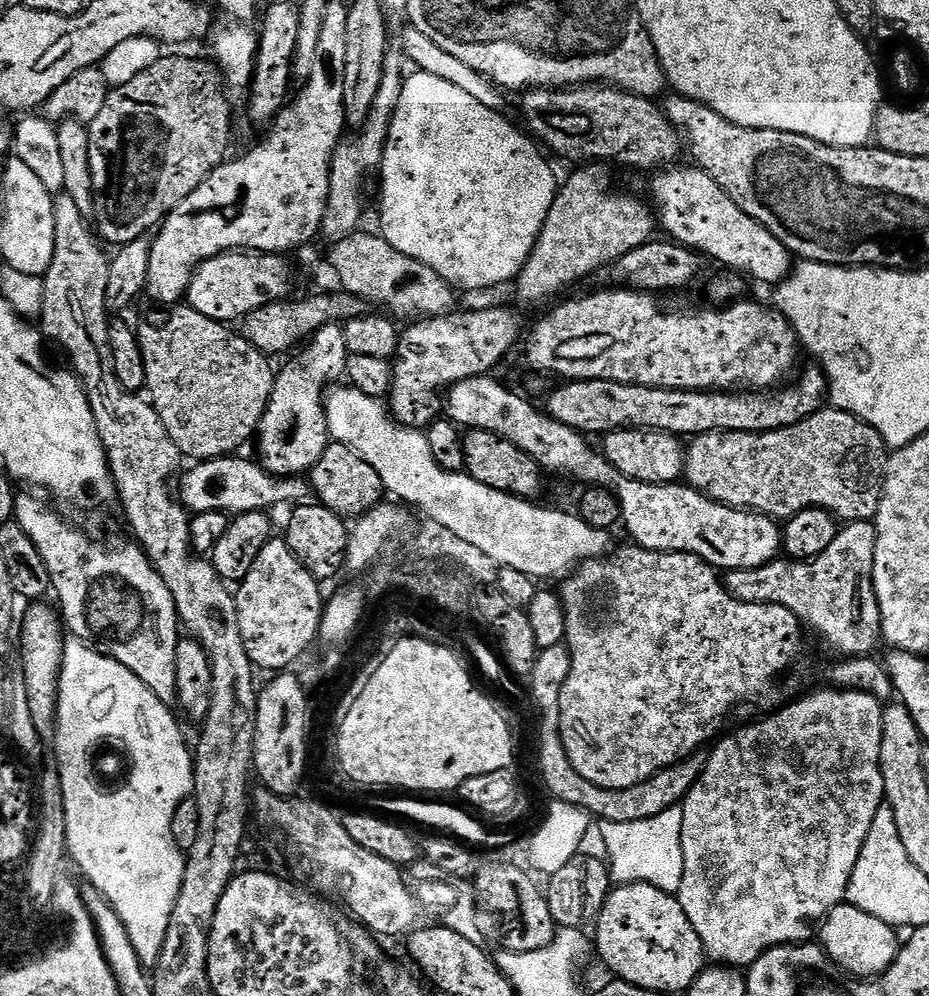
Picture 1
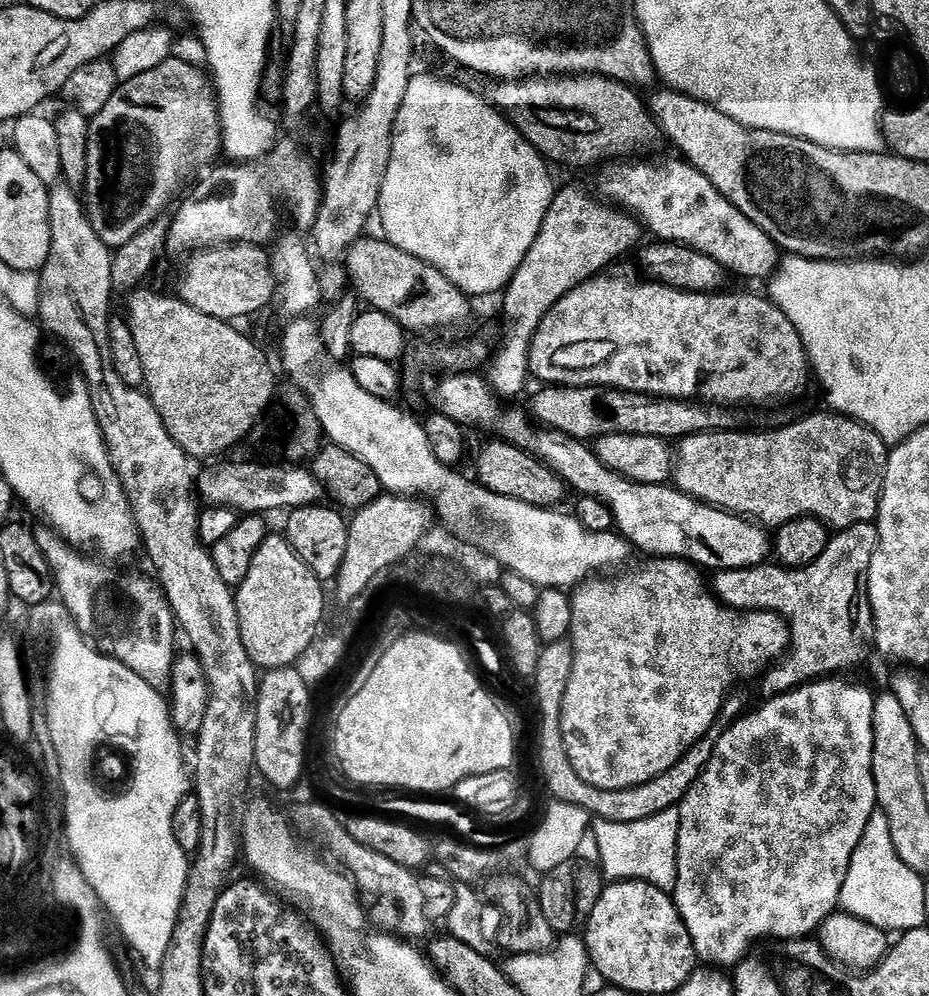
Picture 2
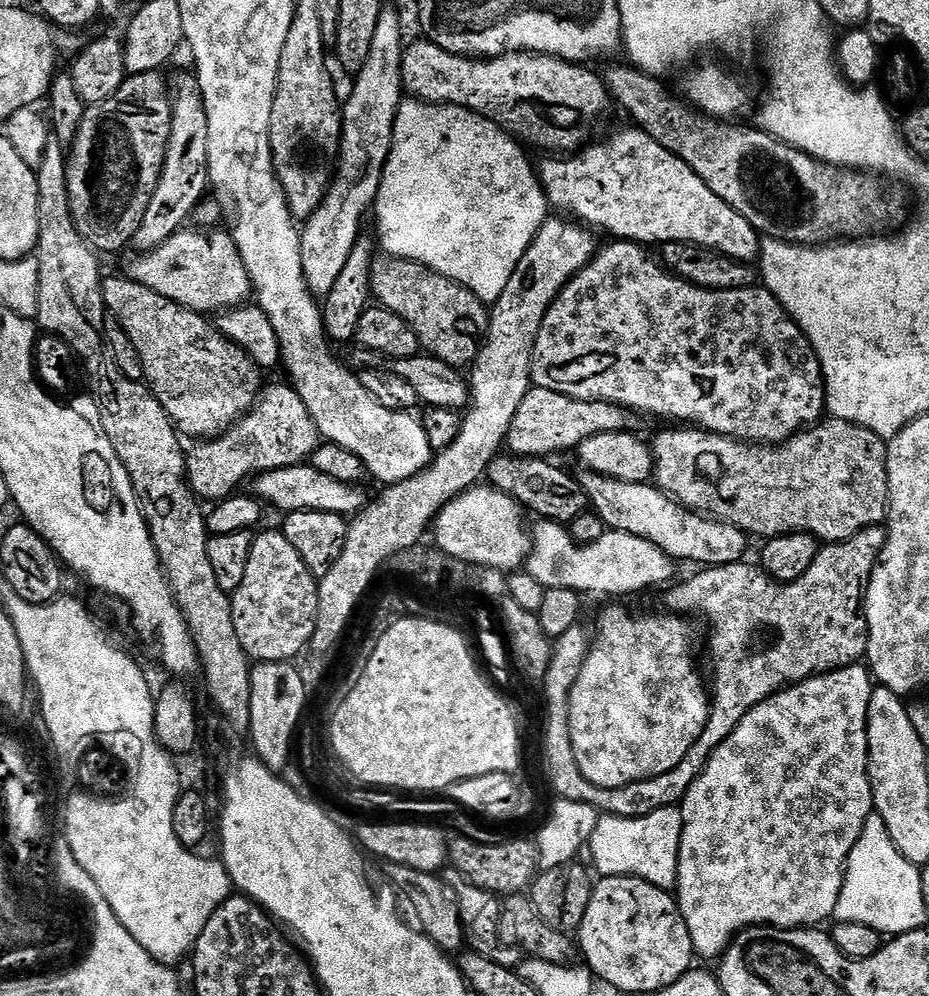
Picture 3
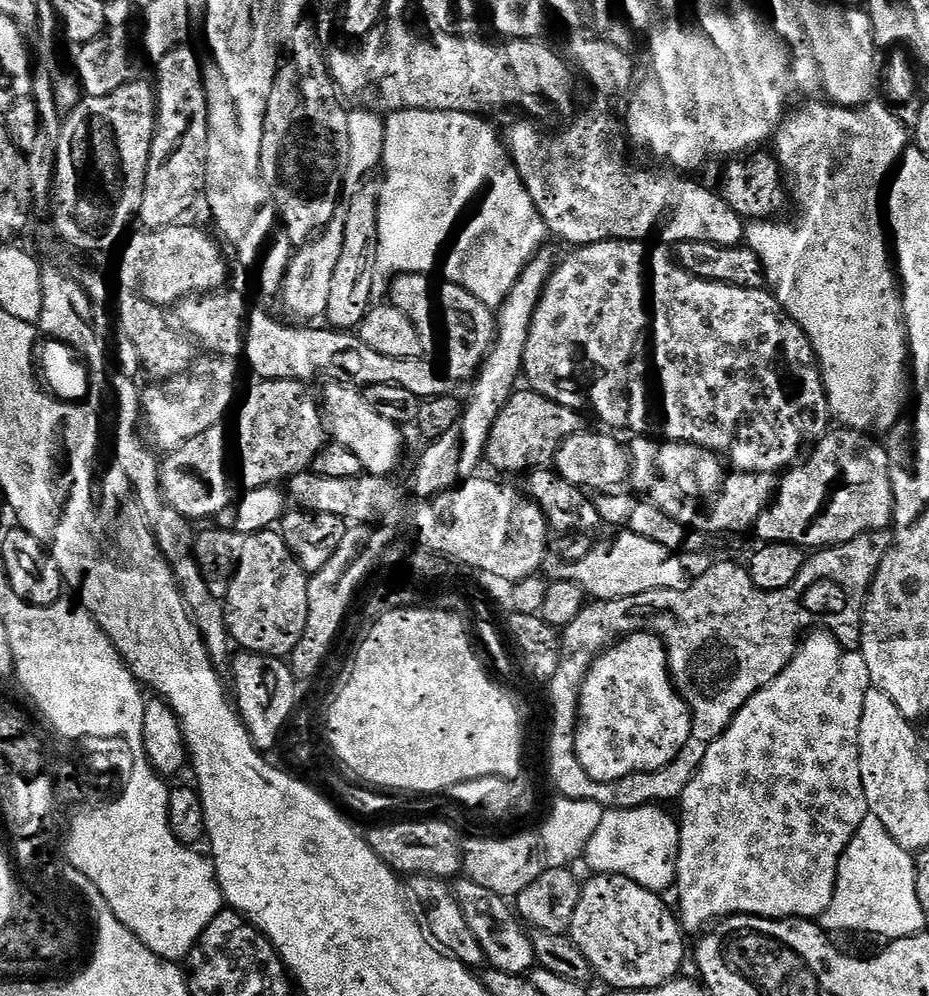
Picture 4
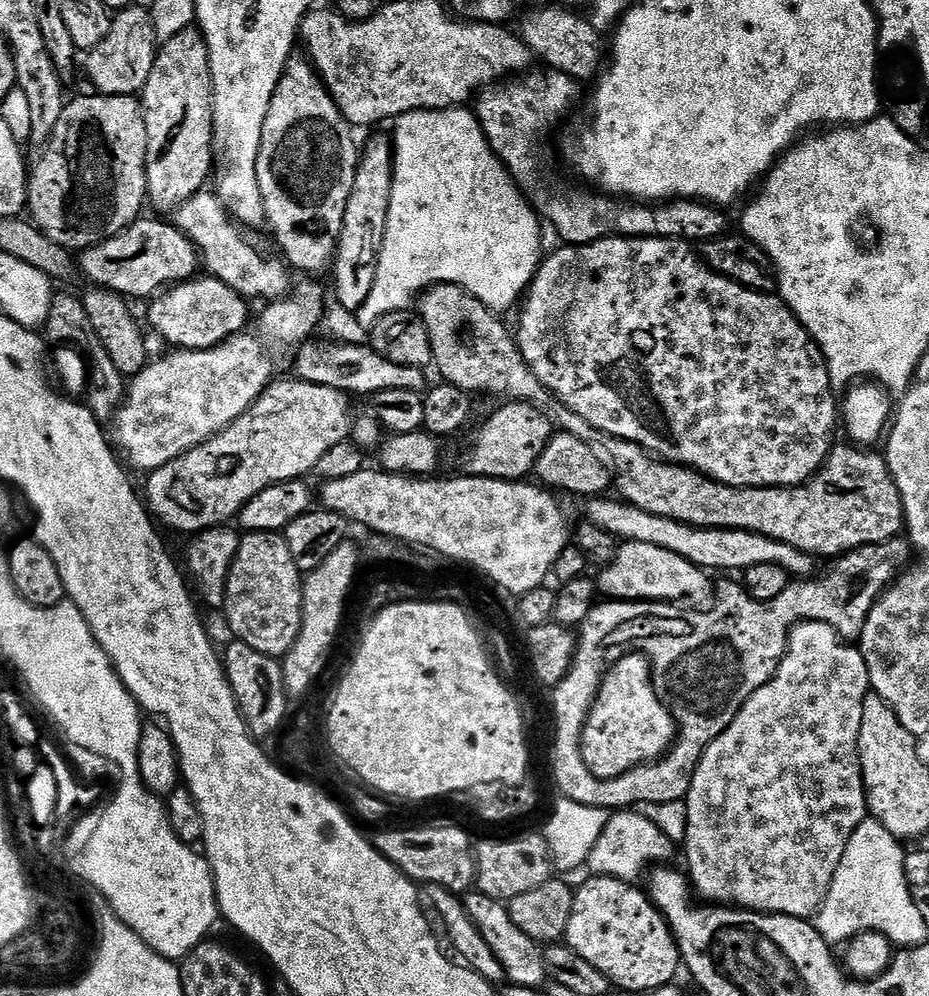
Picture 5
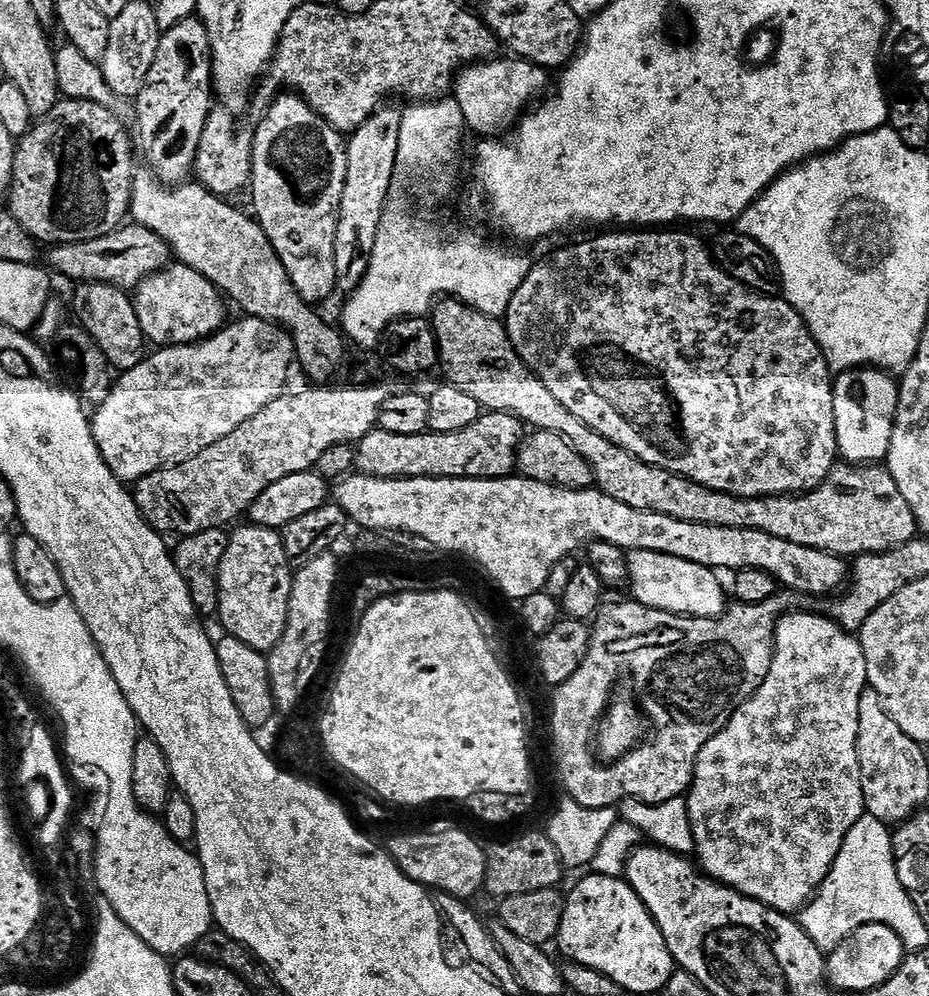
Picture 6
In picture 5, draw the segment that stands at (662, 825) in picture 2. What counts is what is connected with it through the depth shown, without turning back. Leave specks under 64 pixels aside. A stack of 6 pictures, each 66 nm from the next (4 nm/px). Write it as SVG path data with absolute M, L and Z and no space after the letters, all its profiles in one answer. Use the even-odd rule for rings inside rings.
M616 810L609 815L606 830L594 842L594 850L590 850L586 868L592 876L609 876L615 880L636 882L653 866L664 866L672 856L674 841L666 838L650 818L641 815L638 810Z

